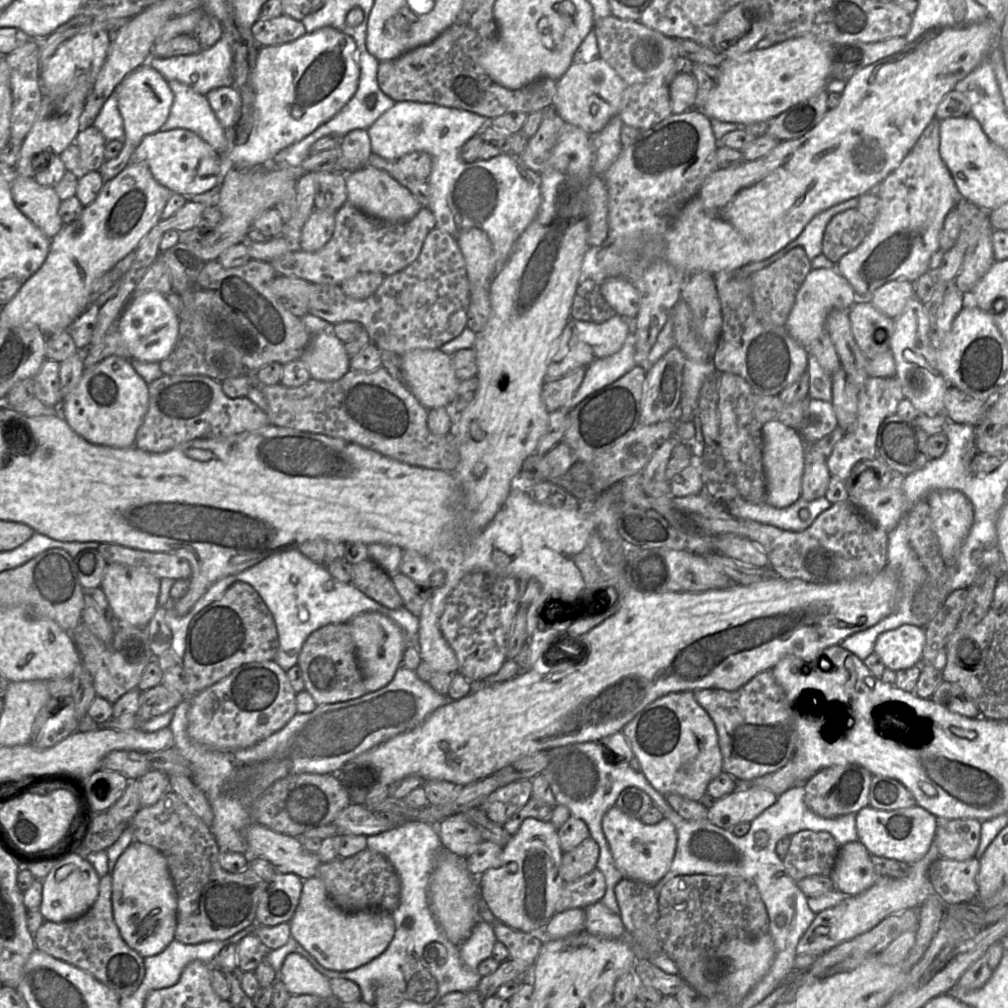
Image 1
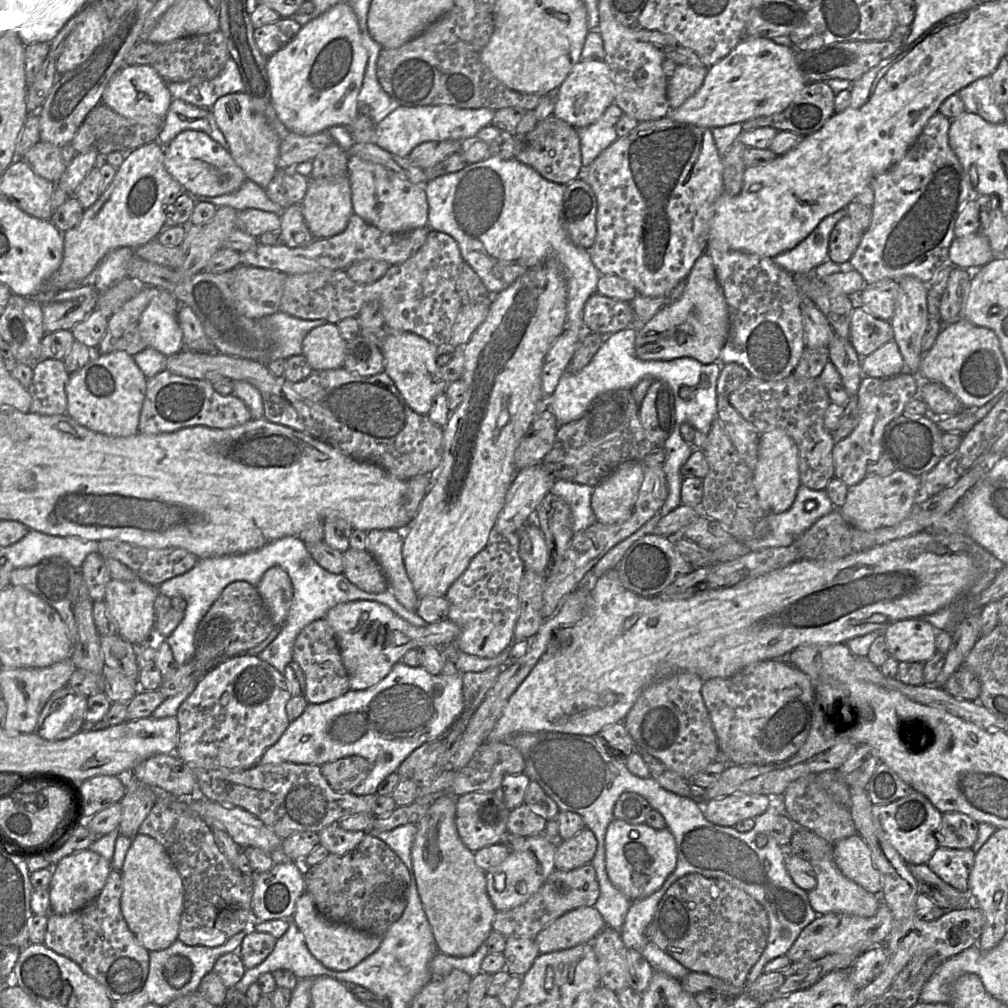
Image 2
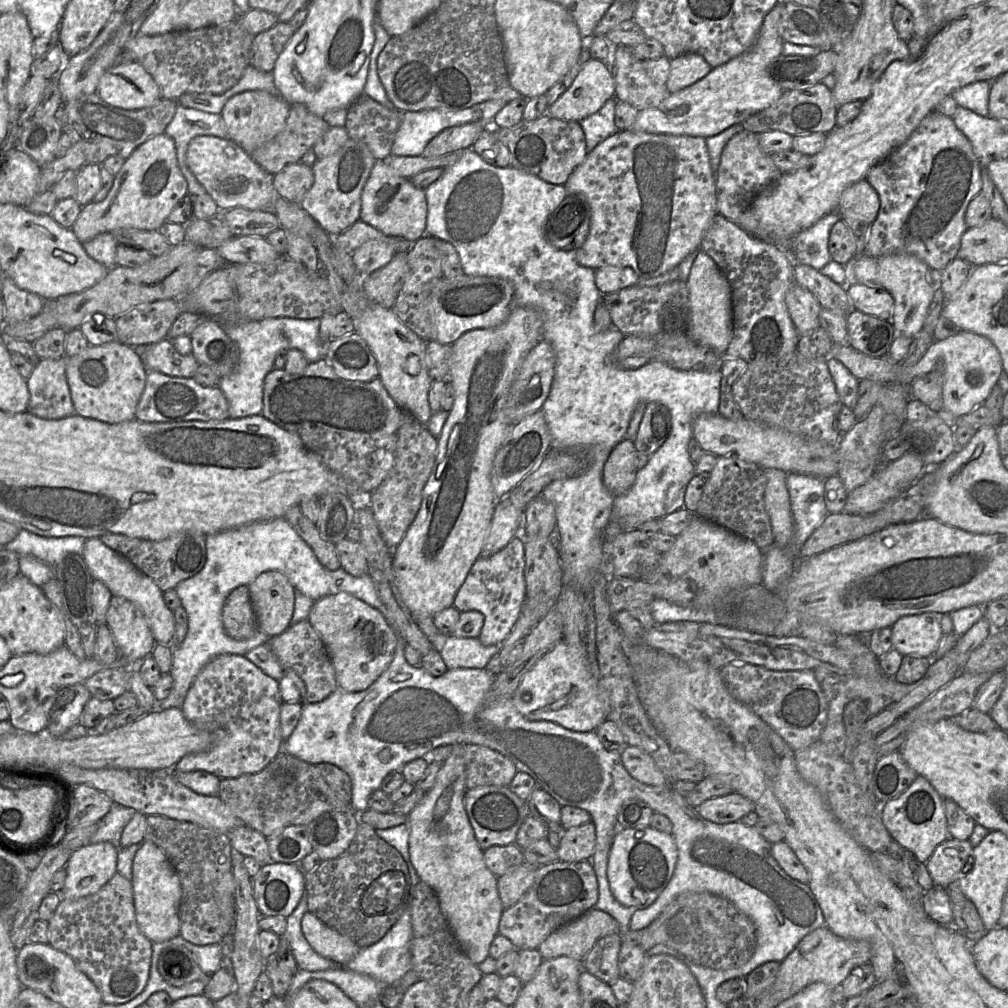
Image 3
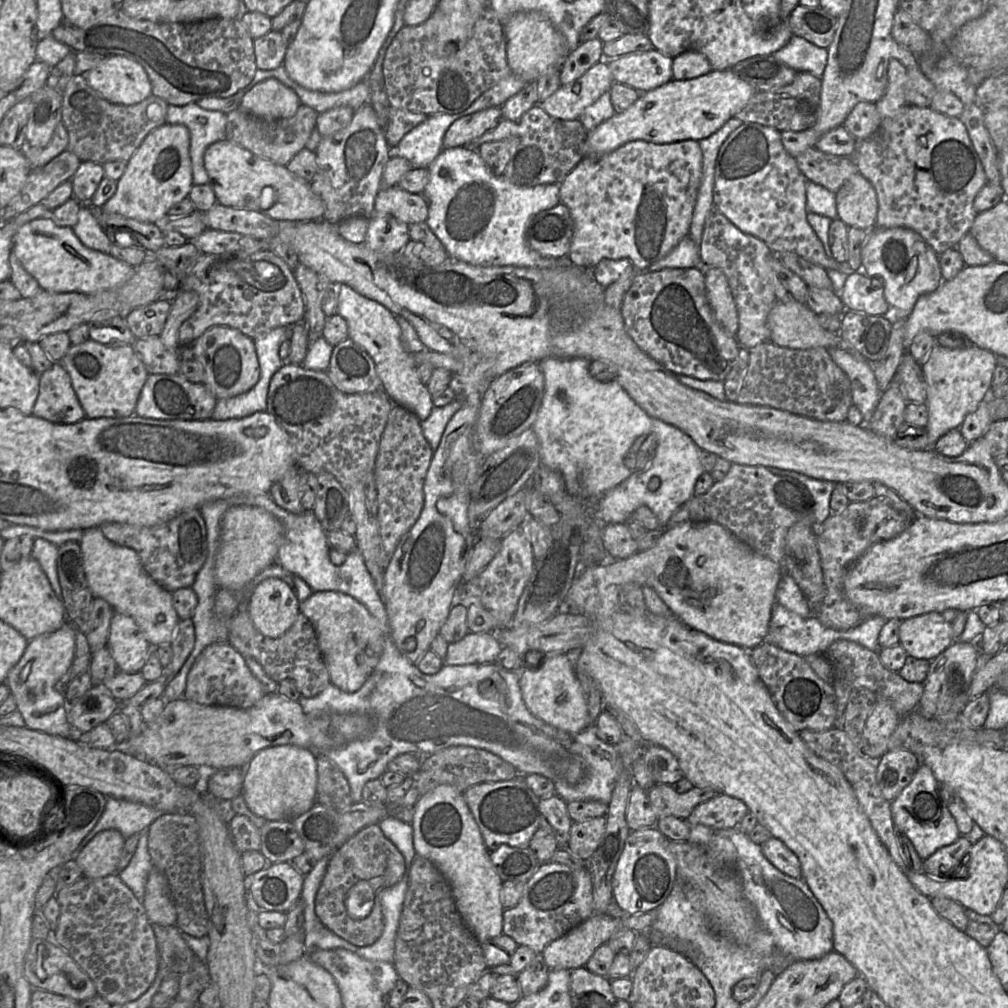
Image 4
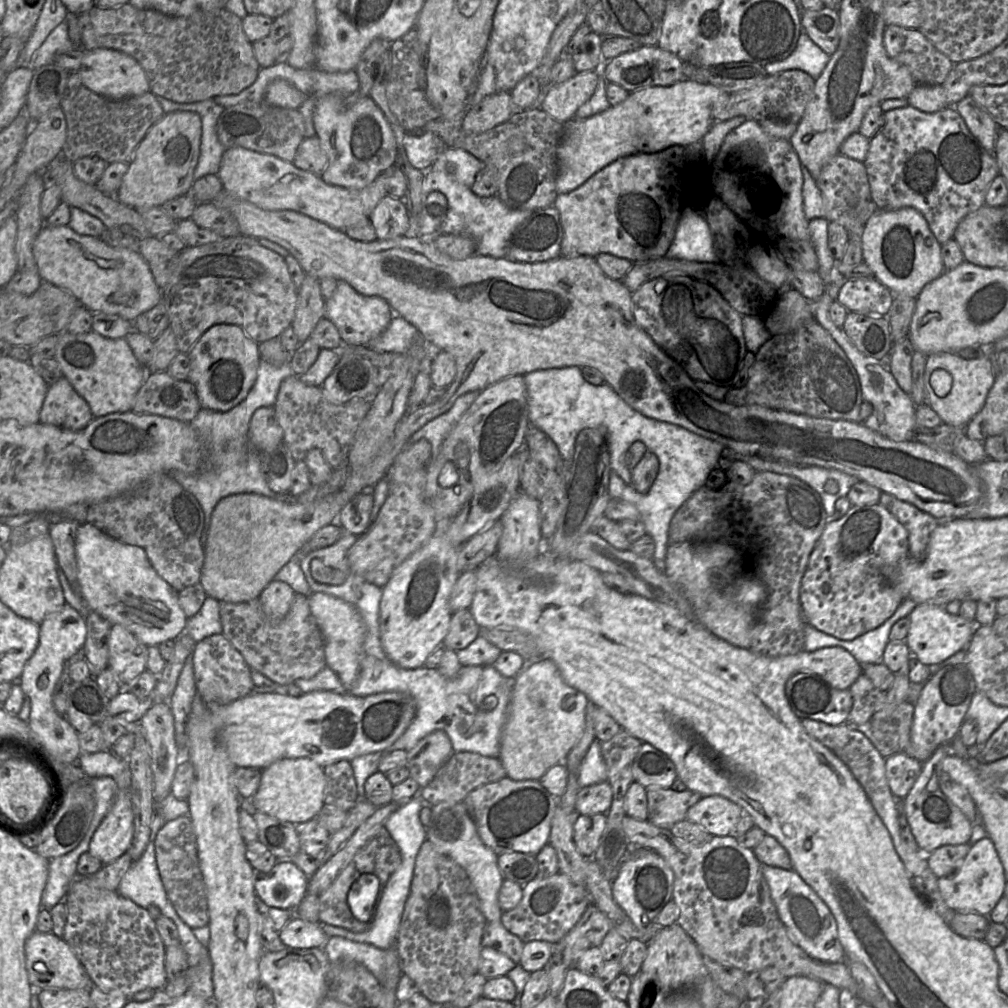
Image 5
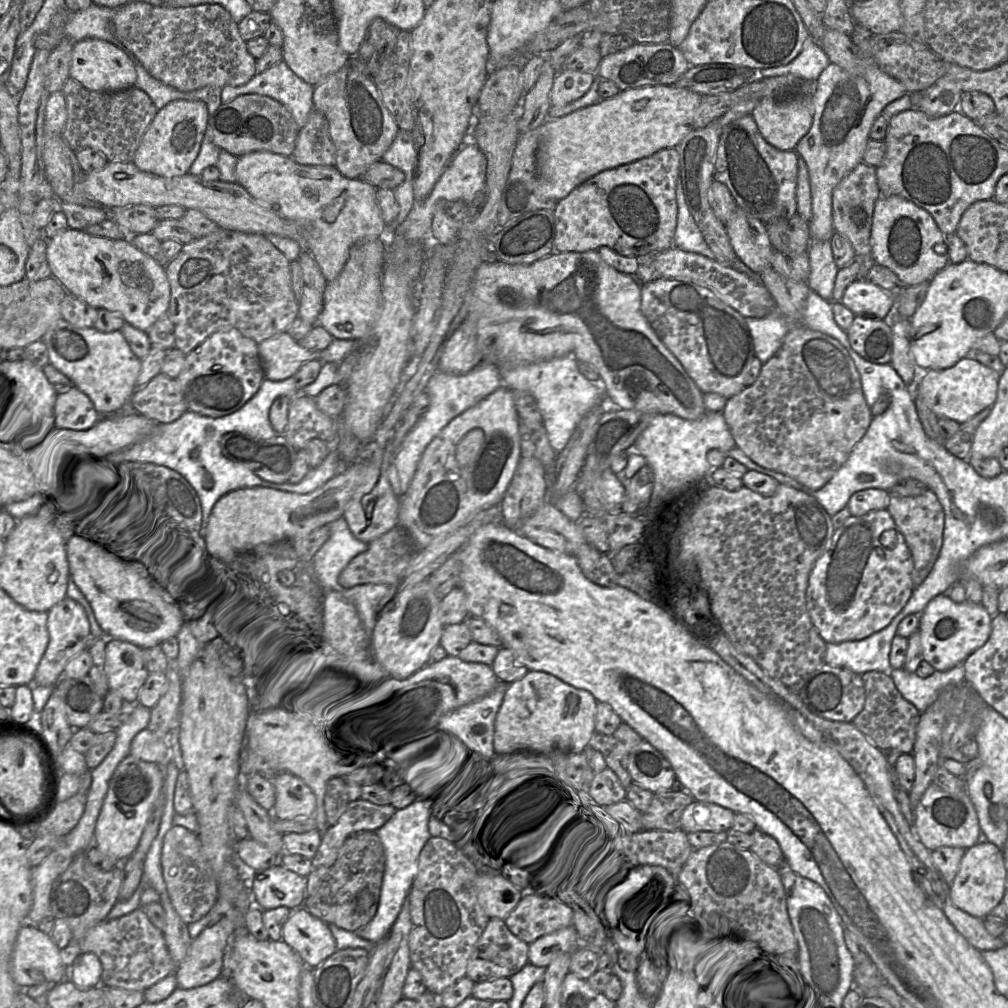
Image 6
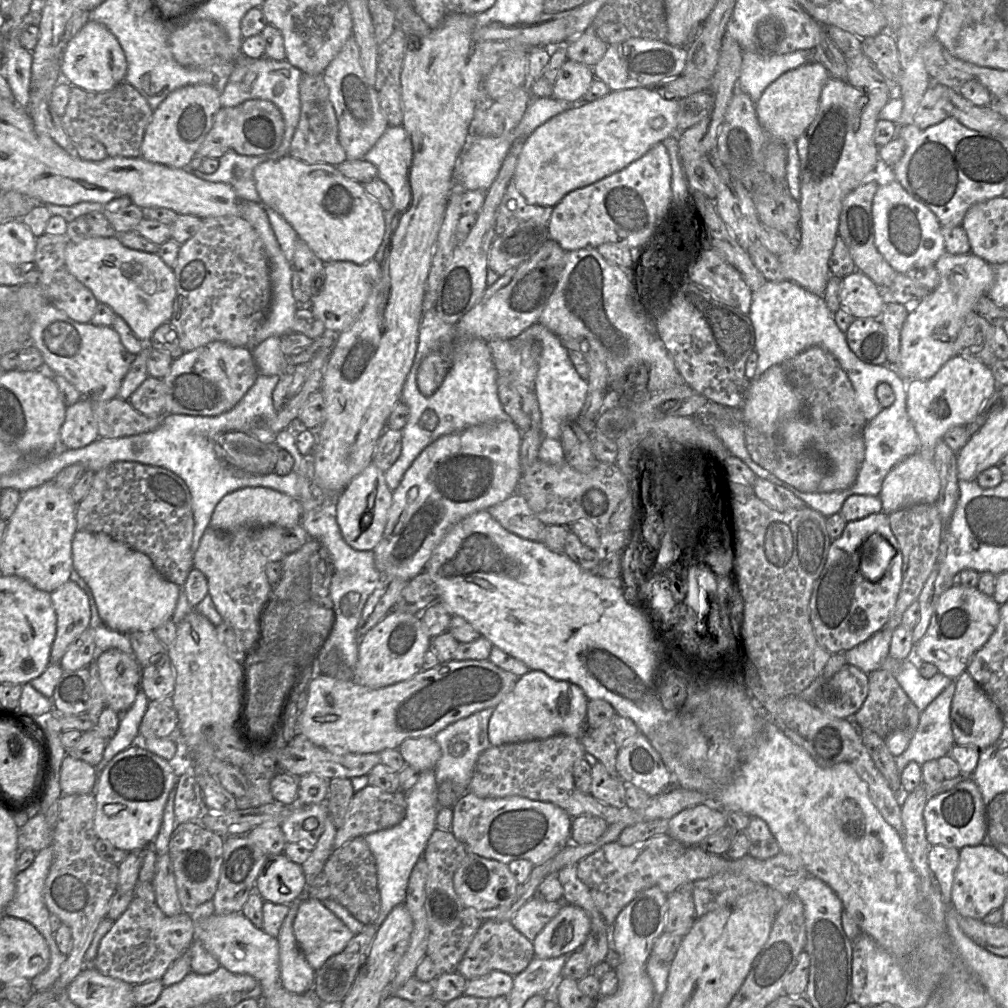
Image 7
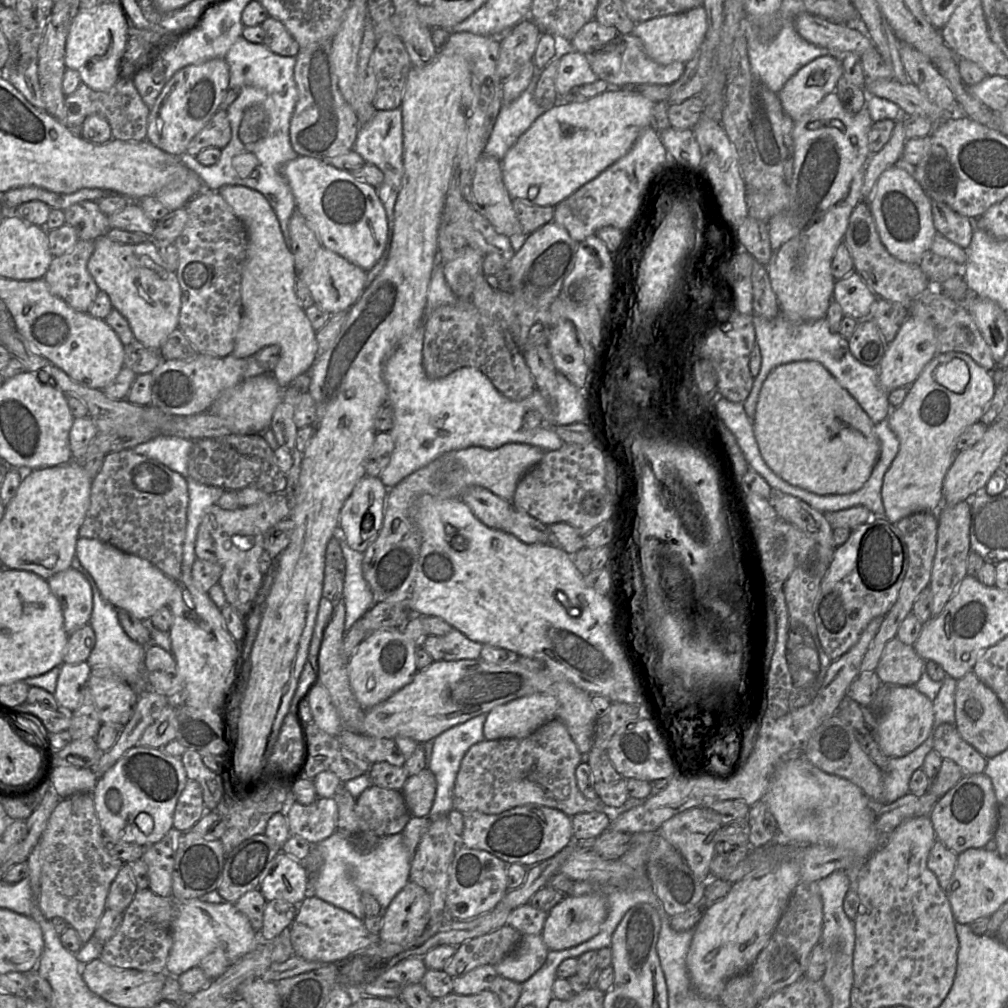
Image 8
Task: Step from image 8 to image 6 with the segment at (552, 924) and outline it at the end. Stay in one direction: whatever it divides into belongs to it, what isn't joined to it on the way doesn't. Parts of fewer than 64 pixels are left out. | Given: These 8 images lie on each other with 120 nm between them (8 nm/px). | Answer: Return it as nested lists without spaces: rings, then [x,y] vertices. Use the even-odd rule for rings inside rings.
[[[573,925],[544,935],[529,944],[528,963],[546,968],[562,953],[573,953],[579,948],[578,933]]]

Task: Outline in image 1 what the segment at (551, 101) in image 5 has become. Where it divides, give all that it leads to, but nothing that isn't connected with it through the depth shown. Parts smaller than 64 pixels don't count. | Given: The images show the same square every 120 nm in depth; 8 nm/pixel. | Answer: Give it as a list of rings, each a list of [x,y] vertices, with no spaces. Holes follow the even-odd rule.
[[[601,57],[587,63],[573,63],[557,81],[553,107],[569,124],[587,133],[602,130],[615,115],[619,115],[625,83],[617,72]]]

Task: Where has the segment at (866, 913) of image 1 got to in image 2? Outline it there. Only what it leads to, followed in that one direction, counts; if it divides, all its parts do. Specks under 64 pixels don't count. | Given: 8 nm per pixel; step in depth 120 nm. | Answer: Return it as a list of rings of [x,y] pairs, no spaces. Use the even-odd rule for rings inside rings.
[[[883,902],[871,917],[860,917],[846,913],[819,915],[815,921],[804,928],[786,956],[793,963],[799,963],[818,960],[835,953],[861,955],[871,948],[885,944],[891,930],[891,910]]]

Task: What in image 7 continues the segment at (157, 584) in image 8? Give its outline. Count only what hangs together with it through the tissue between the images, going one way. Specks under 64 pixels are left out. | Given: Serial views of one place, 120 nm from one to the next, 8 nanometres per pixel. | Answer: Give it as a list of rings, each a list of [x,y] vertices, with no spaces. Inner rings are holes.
[[[76,531],[72,560],[75,571],[91,588],[99,616],[109,628],[122,633],[154,631],[172,618],[181,588],[162,576],[146,554],[104,533]]]

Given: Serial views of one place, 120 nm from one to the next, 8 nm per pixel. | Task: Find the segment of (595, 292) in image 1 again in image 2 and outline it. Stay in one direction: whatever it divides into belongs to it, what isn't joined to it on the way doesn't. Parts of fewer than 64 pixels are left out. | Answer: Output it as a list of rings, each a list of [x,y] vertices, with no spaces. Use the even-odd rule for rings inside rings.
[[[593,294],[584,306],[584,322],[587,328],[601,335],[609,335],[630,329],[634,315],[630,302]]]

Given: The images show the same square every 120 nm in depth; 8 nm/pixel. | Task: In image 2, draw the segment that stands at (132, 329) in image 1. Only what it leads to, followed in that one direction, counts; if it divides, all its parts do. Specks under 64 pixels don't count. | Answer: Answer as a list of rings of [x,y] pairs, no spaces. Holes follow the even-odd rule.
[[[153,297],[148,303],[140,316],[138,328],[147,347],[154,348],[166,357],[184,347],[176,314],[166,312],[161,307],[159,297]]]

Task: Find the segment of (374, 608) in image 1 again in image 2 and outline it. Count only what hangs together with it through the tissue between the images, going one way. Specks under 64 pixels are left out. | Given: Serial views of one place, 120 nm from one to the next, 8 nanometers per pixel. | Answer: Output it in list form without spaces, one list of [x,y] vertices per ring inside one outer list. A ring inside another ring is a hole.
[[[285,536],[270,542],[262,548],[245,554],[225,555],[219,557],[208,557],[199,559],[195,566],[184,574],[172,577],[158,586],[158,591],[169,598],[181,596],[186,601],[184,617],[174,631],[166,638],[166,641],[172,651],[173,657],[179,666],[188,662],[195,652],[195,633],[200,620],[208,612],[212,604],[219,597],[223,589],[234,581],[246,581],[251,585],[257,586],[264,573],[271,567],[278,566],[289,576],[293,587],[293,599],[285,622],[280,627],[274,627],[268,637],[256,647],[246,651],[244,654],[257,655],[258,658],[267,662],[283,674],[287,664],[293,661],[293,647],[298,634],[310,623],[315,620],[323,619],[329,609],[340,603],[368,600],[379,602],[390,608],[396,615],[407,621],[413,626],[422,627],[427,623],[414,612],[409,612],[401,605],[390,589],[382,593],[368,593],[352,584],[343,573],[333,574],[322,568],[310,555],[305,543],[298,536]]]

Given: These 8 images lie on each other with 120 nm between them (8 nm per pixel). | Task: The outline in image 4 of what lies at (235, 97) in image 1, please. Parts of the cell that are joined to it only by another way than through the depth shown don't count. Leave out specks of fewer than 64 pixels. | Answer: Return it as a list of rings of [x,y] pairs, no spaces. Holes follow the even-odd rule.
[[[269,78],[246,92],[238,109],[257,118],[277,120],[292,117],[300,105],[292,89]]]

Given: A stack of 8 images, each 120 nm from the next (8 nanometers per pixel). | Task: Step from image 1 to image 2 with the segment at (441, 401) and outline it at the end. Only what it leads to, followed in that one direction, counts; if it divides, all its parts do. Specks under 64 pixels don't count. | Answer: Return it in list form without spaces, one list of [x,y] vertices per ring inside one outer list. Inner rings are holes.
[[[387,331],[386,339],[380,349],[384,358],[384,371],[394,382],[407,405],[417,414],[427,415],[434,398],[445,392],[448,383],[444,380],[436,362],[437,346],[411,332]]]

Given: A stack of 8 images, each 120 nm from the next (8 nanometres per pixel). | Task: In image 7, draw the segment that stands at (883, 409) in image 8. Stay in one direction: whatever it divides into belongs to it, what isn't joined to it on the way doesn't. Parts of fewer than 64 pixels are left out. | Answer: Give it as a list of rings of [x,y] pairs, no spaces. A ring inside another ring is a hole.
[[[785,280],[767,281],[752,294],[752,304],[748,314],[755,331],[755,351],[758,365],[755,377],[760,377],[768,368],[781,364],[805,349],[821,346],[829,351],[846,372],[866,420],[877,416],[883,407],[876,396],[876,387],[885,382],[892,387],[894,395],[906,389],[907,381],[889,365],[872,365],[860,360],[850,349],[846,335],[837,326],[834,314],[828,308],[824,297],[809,292],[798,284]]]

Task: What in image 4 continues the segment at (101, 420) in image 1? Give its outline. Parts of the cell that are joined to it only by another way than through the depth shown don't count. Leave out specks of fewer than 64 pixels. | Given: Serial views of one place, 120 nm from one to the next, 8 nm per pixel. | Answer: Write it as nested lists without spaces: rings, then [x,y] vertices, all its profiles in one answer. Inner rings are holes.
[[[88,339],[78,345],[71,344],[60,362],[70,375],[86,418],[124,418],[135,414],[149,373],[132,345],[103,345]]]

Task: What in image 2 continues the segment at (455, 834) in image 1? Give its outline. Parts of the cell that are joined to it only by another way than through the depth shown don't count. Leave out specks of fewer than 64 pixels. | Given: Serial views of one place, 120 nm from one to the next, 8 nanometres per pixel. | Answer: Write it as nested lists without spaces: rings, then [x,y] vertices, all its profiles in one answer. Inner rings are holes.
[[[471,792],[457,798],[456,807],[456,826],[458,834],[462,842],[472,852],[476,852],[481,848],[501,844],[501,839],[508,832],[507,823],[511,810],[509,810],[503,802],[501,802],[494,792]]]

